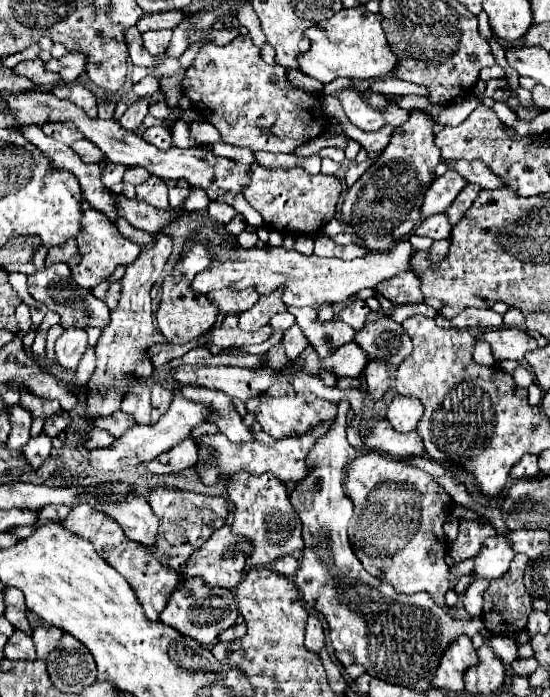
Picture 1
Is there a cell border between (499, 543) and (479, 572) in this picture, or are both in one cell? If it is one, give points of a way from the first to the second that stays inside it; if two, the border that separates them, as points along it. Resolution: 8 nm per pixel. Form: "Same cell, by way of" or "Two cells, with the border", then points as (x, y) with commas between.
Same cell, by way of (498, 552)

